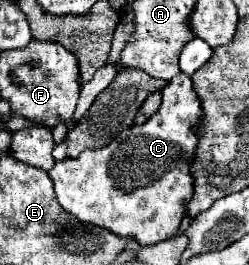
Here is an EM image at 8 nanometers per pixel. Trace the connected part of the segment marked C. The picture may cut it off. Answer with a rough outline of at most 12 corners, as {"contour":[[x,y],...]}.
{"contour":[[188,75],[104,149],[50,169],[58,203],[140,245],[192,197]]}

